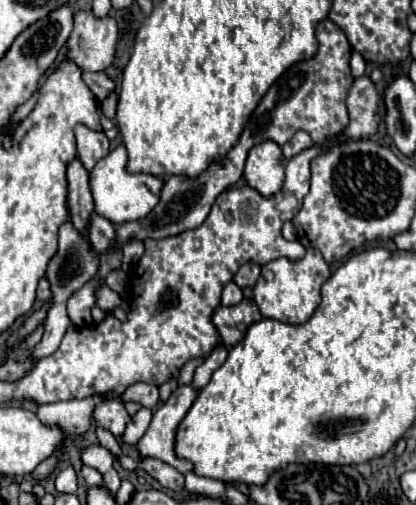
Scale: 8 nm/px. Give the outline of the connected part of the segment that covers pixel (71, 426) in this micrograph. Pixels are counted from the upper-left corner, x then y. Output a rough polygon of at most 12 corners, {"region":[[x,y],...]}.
{"region":[[98,396],[44,404],[36,414],[66,436],[84,434]]}

